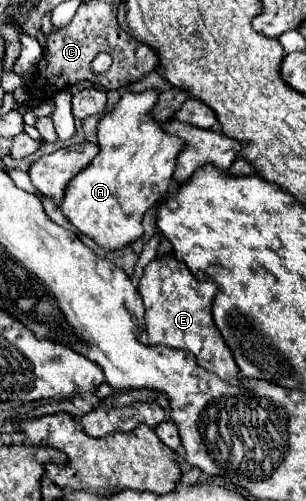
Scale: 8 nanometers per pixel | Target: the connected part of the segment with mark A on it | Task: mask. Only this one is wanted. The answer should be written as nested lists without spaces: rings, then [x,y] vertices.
[[[156,90],[142,94],[126,92],[116,108],[98,122],[100,154],[64,188],[62,214],[80,234],[92,238],[106,250],[120,250],[142,236],[142,218],[148,208],[166,196],[176,156],[184,148],[182,140],[164,134],[160,122],[150,118],[156,100]]]

